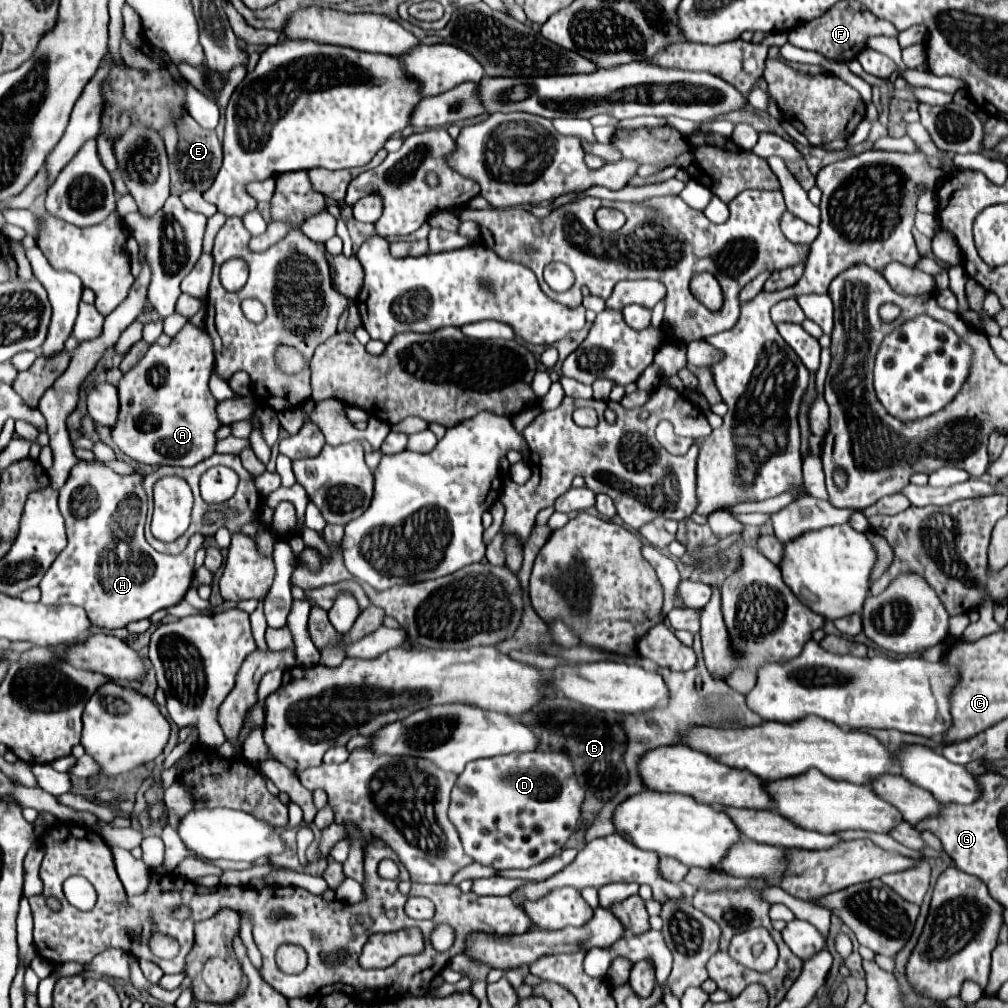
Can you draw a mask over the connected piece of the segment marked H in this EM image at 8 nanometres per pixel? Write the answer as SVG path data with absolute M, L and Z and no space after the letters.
M104 469L104 477L100 477L100 483L106 483L106 487L100 489L100 501L98 495L94 501L82 501L86 493L82 485L88 485L88 481L74 481L72 489L66 485L60 491L58 507L66 521L68 545L40 581L40 603L78 605L86 609L92 625L116 629L172 607L184 597L194 577L194 555L202 547L204 537L192 535L188 547L180 555L164 555L152 549L144 539L144 477L140 473L124 477L112 473L108 479L106 471L108 469Z

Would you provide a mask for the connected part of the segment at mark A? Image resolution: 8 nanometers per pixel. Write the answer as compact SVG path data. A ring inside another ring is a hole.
M186 323L182 331L172 339L168 347L152 345L146 355L118 381L120 411L118 421L112 427L112 441L130 459L146 465L176 465L194 467L196 463L208 459L214 453L216 429L220 427L216 419L216 399L208 389L208 379L214 365L214 353L210 353L210 337L202 327Z

